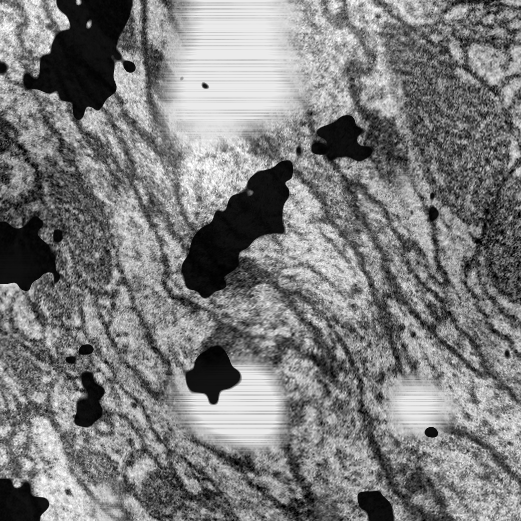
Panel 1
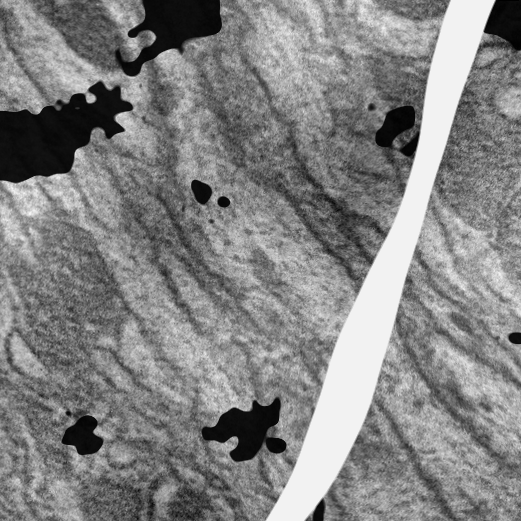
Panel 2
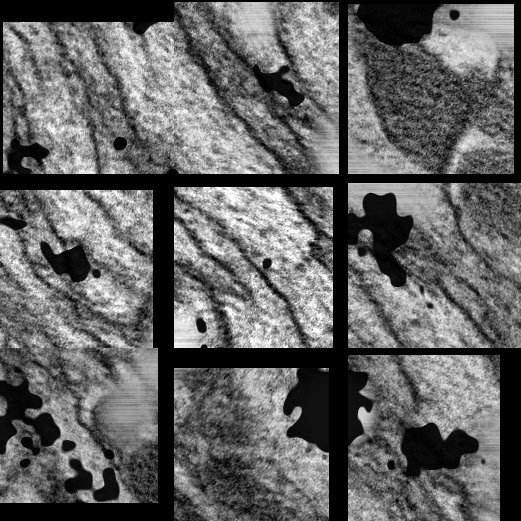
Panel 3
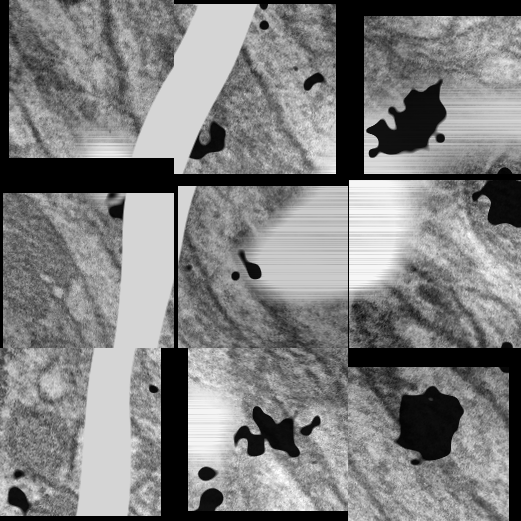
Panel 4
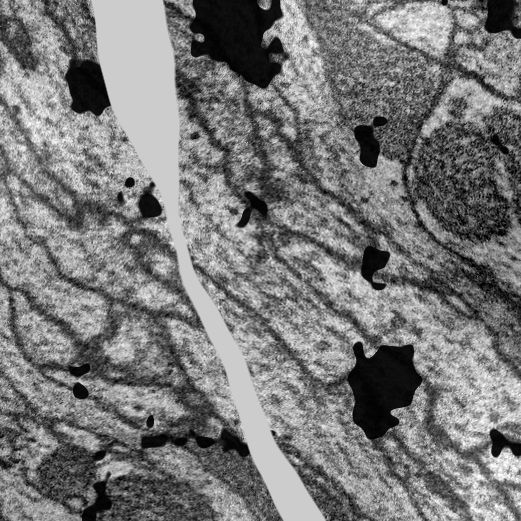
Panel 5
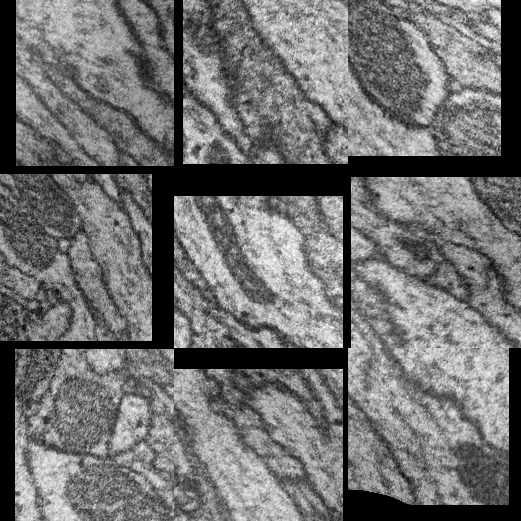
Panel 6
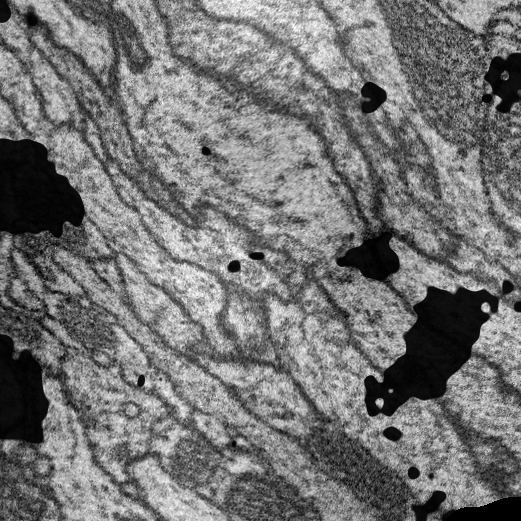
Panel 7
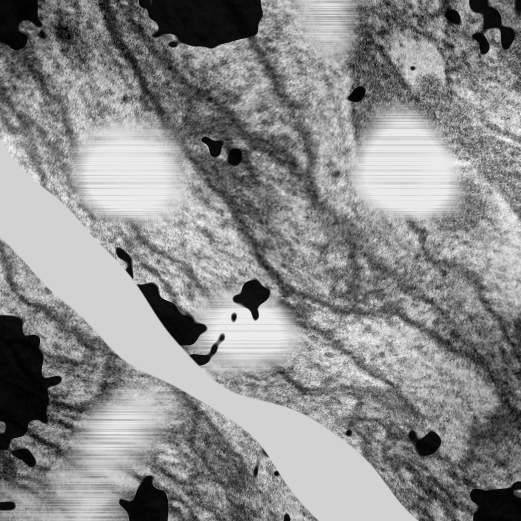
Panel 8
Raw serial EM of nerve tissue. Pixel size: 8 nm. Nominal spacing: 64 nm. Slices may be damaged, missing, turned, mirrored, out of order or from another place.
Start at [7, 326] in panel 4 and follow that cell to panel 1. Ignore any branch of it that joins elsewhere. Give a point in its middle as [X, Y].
[23, 315]

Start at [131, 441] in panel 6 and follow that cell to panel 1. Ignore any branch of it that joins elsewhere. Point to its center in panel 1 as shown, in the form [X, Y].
[158, 491]

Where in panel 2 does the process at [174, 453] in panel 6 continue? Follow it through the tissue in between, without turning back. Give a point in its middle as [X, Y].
[216, 500]

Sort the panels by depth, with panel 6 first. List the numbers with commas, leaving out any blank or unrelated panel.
6, 4, 2, 1, 7, 5, 3, 8

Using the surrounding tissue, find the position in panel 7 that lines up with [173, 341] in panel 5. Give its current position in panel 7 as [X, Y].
[266, 314]

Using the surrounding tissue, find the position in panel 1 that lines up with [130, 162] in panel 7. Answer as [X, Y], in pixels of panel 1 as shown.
[169, 196]

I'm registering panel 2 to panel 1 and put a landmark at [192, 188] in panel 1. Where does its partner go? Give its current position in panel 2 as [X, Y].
[176, 188]

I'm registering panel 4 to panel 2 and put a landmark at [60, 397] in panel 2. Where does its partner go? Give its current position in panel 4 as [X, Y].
[17, 340]

